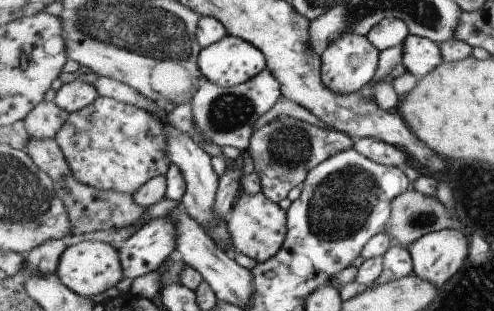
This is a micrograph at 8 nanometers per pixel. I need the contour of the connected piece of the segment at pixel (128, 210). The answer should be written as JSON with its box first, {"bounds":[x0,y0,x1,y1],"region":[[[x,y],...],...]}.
{"bounds":[26,139,147,235],"region":[[[30,139],[26,153],[35,161],[41,171],[45,171],[55,184],[57,194],[69,211],[69,221],[73,225],[73,235],[81,235],[92,231],[107,231],[107,229],[123,229],[135,225],[147,213],[147,207],[141,207],[131,193],[121,191],[102,191],[91,185],[85,185],[75,179],[72,168],[57,143],[56,139]]]}

